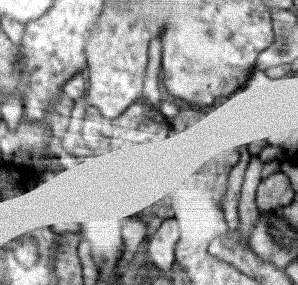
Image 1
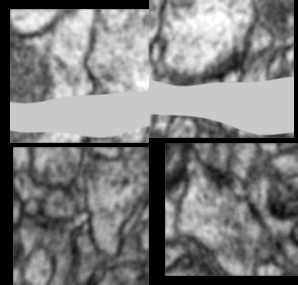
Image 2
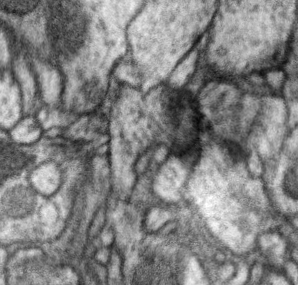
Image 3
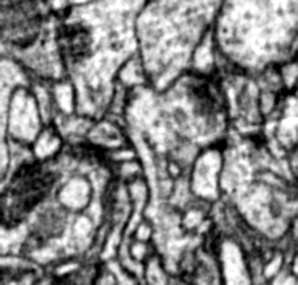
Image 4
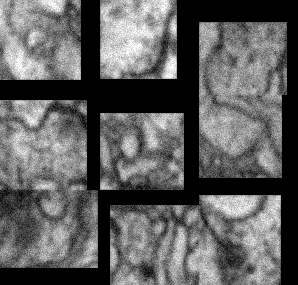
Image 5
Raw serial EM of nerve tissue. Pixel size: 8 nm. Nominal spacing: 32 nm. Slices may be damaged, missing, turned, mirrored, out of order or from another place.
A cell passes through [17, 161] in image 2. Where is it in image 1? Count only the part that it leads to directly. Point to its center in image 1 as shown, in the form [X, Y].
[14, 111]

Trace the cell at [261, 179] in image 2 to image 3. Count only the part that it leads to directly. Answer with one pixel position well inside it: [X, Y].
[292, 185]

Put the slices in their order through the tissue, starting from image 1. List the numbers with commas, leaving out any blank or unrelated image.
1, 5, 4, 3, 2

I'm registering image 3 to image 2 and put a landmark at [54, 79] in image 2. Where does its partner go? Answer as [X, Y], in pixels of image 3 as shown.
[92, 35]

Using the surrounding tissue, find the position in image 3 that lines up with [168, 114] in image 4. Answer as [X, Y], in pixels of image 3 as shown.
[144, 118]

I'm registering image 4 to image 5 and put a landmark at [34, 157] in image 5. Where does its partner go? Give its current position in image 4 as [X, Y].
[162, 122]

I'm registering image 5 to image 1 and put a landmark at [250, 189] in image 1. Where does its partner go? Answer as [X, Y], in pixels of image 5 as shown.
[179, 258]

